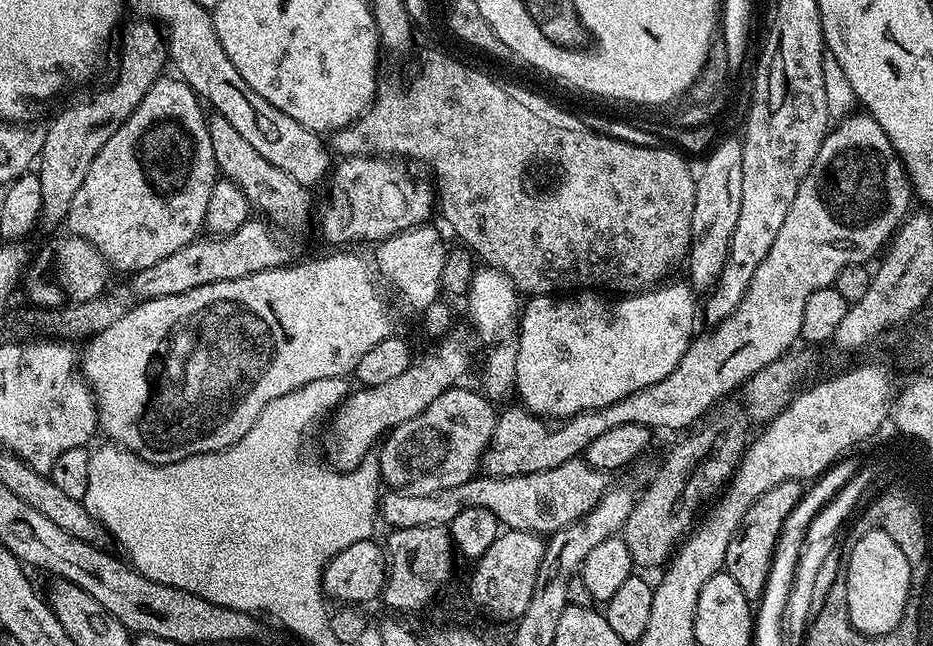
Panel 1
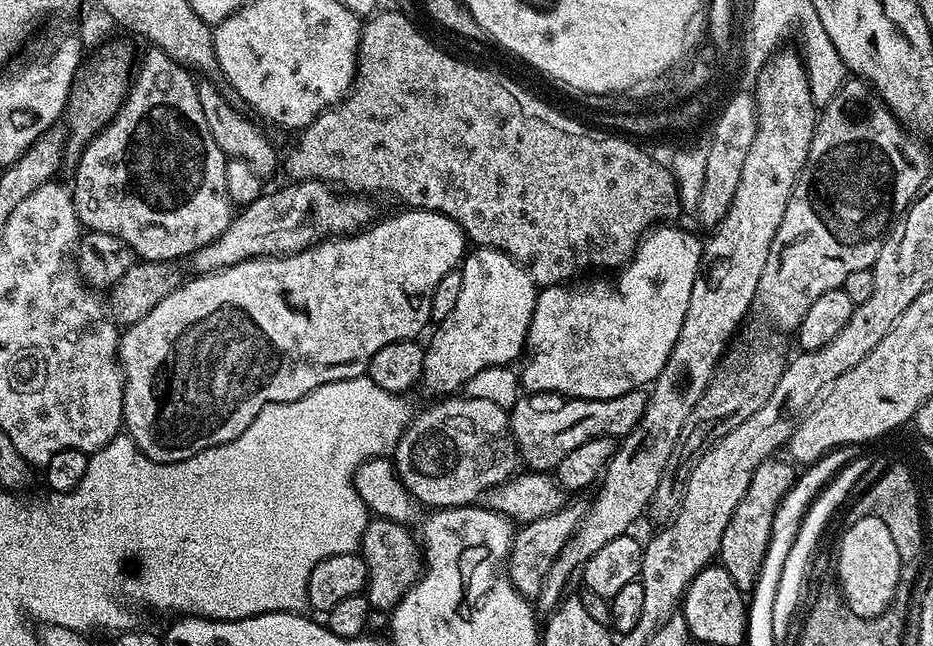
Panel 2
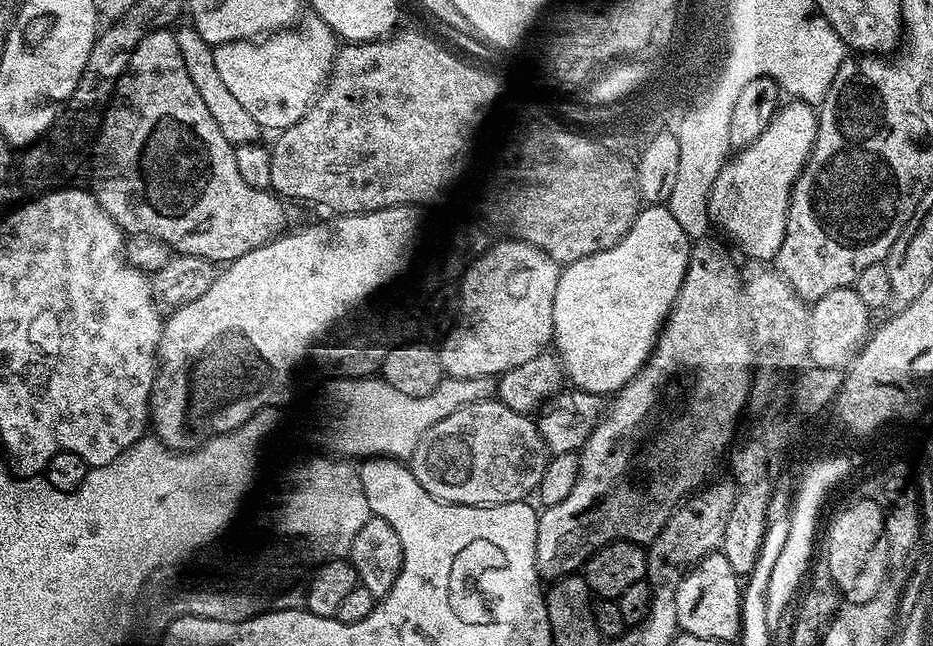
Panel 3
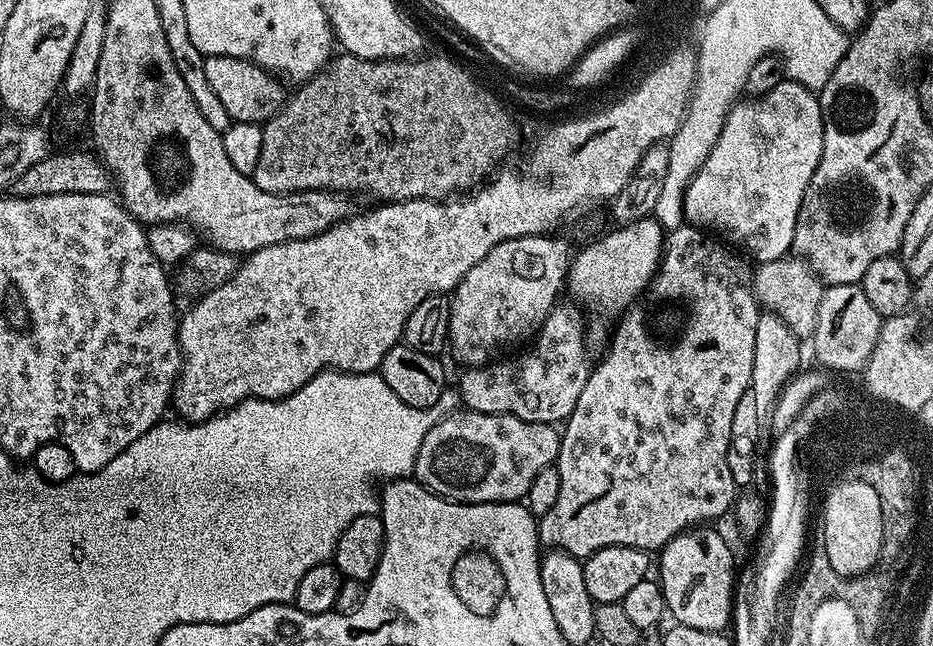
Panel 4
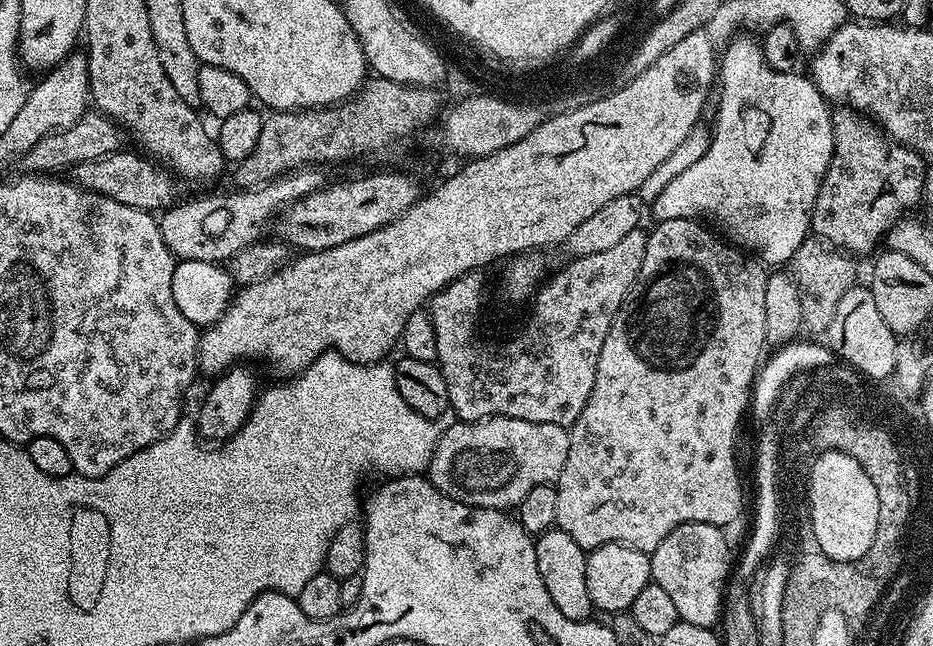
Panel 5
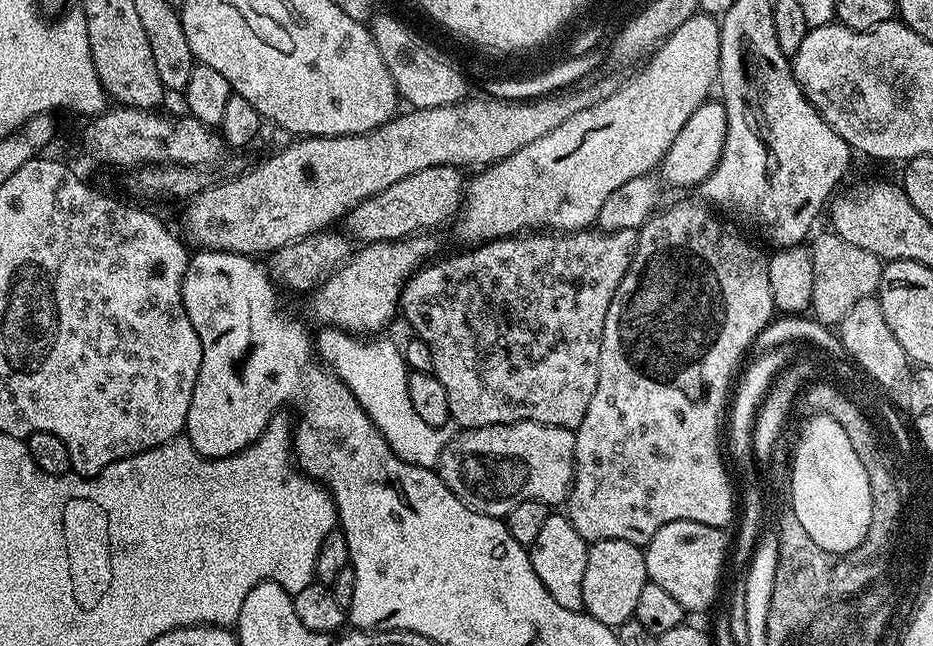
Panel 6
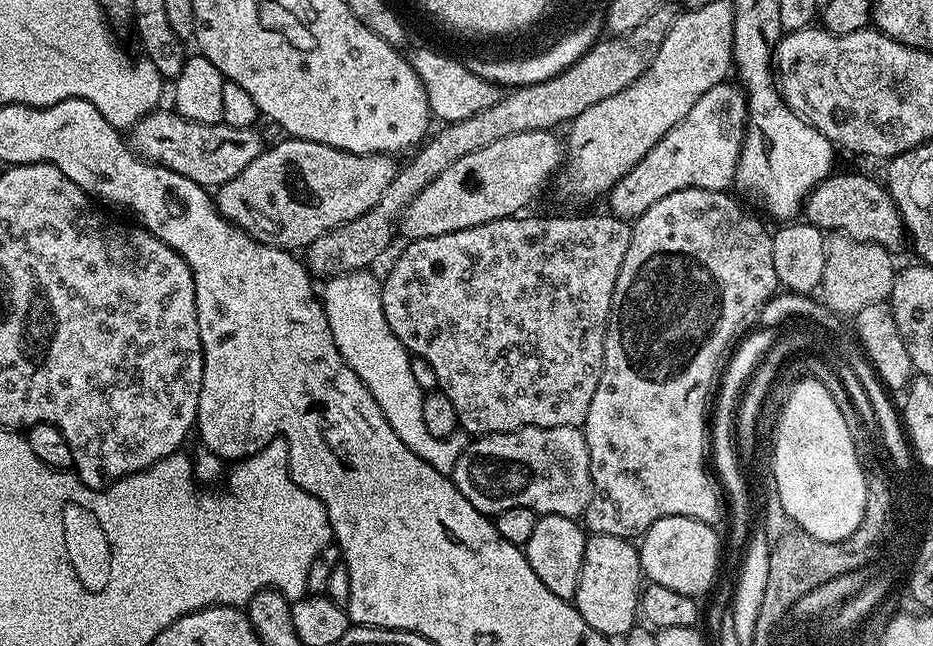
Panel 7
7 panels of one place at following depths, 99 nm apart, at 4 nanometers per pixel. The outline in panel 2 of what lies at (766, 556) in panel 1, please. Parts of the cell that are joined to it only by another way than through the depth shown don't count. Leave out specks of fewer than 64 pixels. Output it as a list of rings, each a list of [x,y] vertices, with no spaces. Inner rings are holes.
[[[769,458],[757,466],[750,478],[750,486],[746,486],[746,494],[742,494],[742,502],[734,506],[734,514],[730,514],[730,523],[722,533],[718,553],[719,567],[724,568],[730,578],[734,578],[734,586],[738,586],[738,590],[745,594],[751,593],[758,582],[758,574],[770,546],[770,529],[774,527],[778,502],[782,502],[798,477],[797,469],[787,459],[780,459]]]

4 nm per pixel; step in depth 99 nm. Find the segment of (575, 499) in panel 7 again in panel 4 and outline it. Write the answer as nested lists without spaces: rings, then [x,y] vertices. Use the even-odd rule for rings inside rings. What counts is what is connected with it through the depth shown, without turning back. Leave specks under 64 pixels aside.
[[[459,411],[445,420],[437,419],[430,434],[422,438],[414,469],[415,479],[437,497],[454,500],[457,504],[506,504],[523,501],[530,490],[530,482],[538,478],[538,470],[555,465],[561,433],[553,425],[526,422],[517,416]]]

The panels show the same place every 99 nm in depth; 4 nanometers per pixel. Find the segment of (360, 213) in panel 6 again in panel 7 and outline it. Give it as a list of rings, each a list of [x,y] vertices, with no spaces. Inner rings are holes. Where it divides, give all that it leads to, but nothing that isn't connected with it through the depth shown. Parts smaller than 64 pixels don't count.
[[[555,131],[519,132],[510,134],[498,142],[490,142],[490,146],[482,146],[482,150],[474,150],[474,154],[466,154],[454,162],[454,166],[446,166],[422,194],[418,194],[410,202],[410,206],[400,215],[398,228],[408,235],[409,241],[430,238],[438,234],[450,234],[454,230],[466,230],[470,226],[482,226],[486,222],[501,220],[507,216],[523,213],[524,208],[548,183],[552,175],[561,171],[566,155],[565,145],[556,137]]]

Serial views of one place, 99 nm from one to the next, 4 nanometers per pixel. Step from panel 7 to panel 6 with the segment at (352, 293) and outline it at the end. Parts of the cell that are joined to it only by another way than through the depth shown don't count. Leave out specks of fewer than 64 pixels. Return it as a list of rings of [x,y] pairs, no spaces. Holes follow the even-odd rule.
[[[324,326],[319,330],[321,332],[317,331],[314,336],[314,348],[319,359],[330,366],[354,394],[354,398],[358,398],[371,418],[372,425],[383,434],[394,454],[417,468],[435,469],[439,465],[442,450],[456,437],[458,430],[449,423],[431,428],[426,426],[426,422],[422,422],[421,416],[410,403],[410,369],[404,362],[401,345],[396,345],[392,340],[380,340],[384,338],[361,338],[331,326]]]

